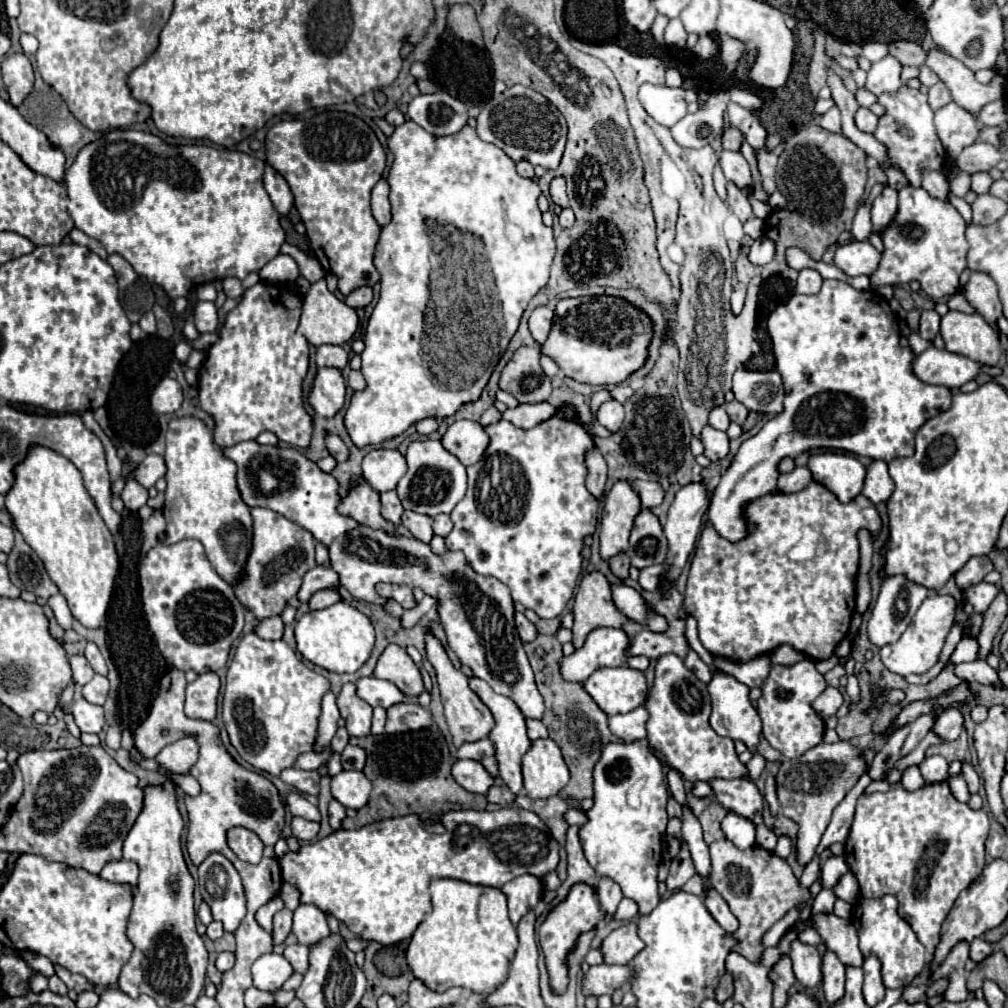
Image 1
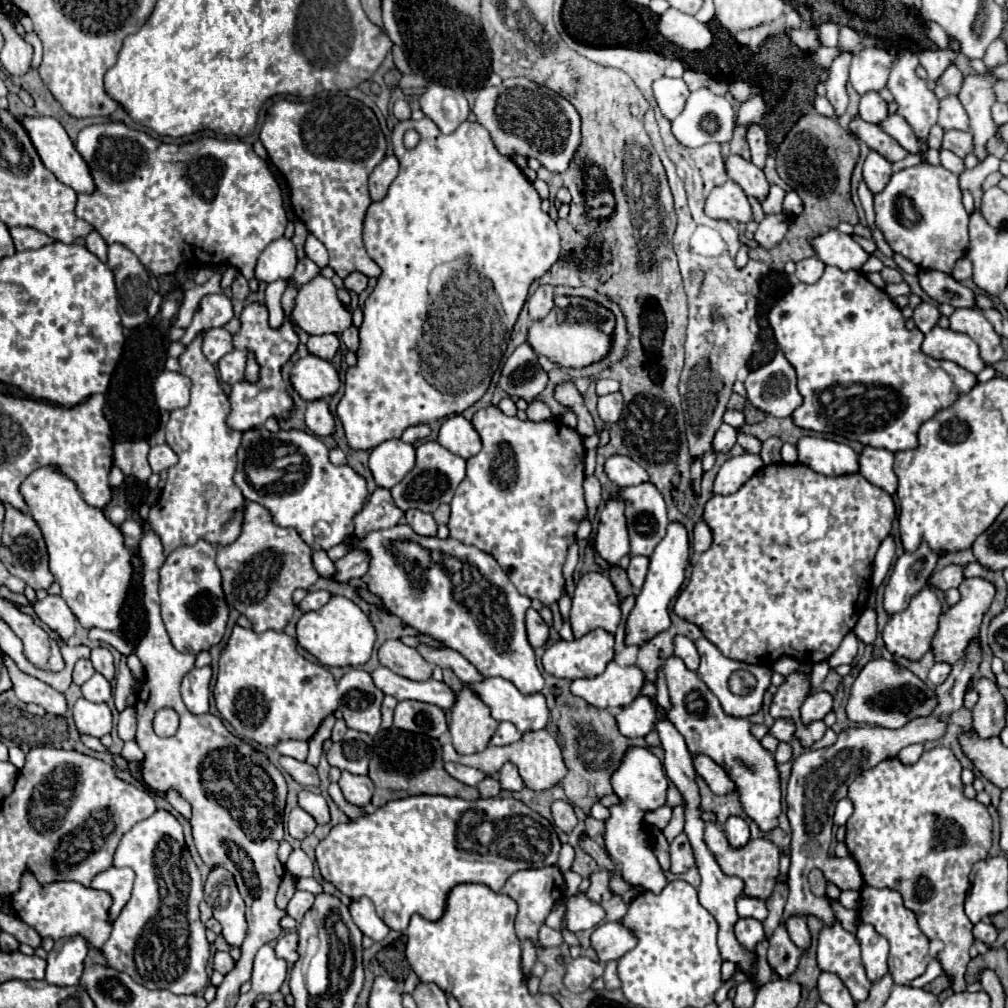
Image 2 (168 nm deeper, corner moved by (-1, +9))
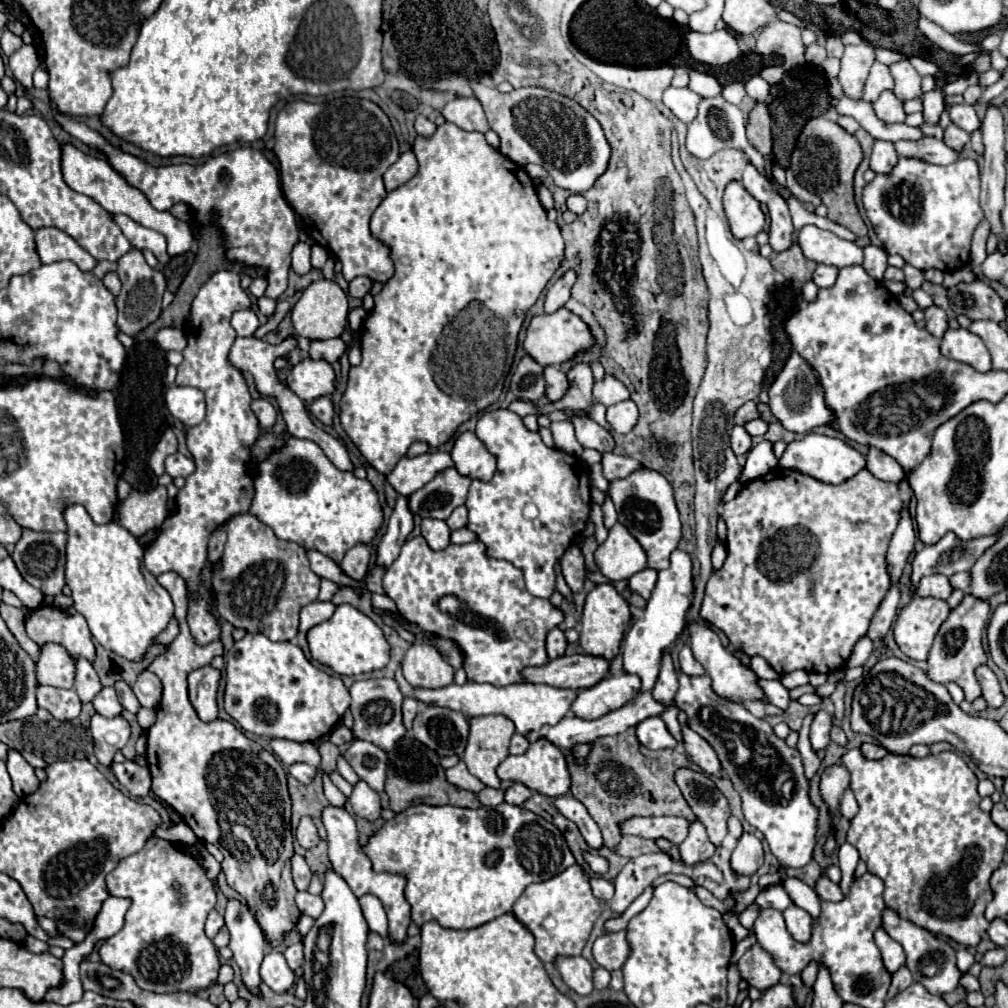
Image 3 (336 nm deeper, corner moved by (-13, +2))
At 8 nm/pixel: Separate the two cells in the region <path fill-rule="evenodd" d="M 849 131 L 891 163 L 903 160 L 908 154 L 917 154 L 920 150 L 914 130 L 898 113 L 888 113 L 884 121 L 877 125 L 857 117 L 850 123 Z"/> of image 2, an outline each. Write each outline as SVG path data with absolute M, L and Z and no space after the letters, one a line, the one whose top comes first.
M888 113L884 121L877 125L886 134L892 136L909 154L919 153L919 139L916 137L914 130L912 130L908 122L905 121L905 118L901 117L900 114Z
M860 117L850 123L849 131L857 139L865 142L870 150L879 152L891 163L903 160L909 154L892 136L881 130L878 125L864 122Z

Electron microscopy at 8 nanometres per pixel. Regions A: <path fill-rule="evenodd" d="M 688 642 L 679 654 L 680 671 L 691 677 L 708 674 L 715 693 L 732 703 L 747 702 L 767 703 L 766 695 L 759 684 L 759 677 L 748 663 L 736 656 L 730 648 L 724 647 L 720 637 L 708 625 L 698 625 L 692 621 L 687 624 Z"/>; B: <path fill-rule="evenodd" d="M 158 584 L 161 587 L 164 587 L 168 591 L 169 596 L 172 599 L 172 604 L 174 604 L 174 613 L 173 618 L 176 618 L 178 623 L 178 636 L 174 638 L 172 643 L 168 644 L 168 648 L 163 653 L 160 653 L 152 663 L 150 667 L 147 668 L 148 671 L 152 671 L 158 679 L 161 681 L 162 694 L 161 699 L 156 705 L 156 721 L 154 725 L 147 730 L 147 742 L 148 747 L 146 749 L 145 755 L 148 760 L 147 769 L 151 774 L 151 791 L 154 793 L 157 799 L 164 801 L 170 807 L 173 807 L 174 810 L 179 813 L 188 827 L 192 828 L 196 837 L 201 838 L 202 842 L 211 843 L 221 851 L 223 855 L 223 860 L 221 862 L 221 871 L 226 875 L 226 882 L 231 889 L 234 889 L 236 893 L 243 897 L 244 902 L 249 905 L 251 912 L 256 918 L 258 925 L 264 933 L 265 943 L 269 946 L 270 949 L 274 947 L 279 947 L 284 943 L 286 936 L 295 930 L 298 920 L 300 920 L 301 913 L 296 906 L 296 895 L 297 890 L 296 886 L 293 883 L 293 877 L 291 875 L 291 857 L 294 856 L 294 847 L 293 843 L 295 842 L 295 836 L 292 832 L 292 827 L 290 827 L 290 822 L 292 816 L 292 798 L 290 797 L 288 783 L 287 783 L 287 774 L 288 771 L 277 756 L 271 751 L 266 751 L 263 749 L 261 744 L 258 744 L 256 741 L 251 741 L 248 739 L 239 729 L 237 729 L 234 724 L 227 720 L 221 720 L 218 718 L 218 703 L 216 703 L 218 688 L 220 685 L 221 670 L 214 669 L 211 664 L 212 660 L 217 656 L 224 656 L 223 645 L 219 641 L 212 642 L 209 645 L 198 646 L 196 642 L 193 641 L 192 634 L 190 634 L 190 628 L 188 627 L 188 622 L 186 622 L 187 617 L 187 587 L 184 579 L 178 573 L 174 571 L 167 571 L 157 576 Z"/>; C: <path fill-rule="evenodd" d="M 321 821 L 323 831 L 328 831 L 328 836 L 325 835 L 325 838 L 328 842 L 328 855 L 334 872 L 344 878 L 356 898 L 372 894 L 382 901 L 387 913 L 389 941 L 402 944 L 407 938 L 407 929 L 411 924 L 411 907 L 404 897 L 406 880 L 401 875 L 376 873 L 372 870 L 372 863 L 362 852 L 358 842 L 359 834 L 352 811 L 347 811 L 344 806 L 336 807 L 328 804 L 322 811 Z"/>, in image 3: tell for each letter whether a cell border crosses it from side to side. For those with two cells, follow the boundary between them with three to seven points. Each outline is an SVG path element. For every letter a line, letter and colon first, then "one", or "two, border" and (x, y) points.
A: two, border (686, 644), (691, 648), (691, 652), (703, 666), (705, 673)
B: two, border (210, 665), (196, 668), (187, 677), (188, 698), (201, 720), (218, 718)
C: one

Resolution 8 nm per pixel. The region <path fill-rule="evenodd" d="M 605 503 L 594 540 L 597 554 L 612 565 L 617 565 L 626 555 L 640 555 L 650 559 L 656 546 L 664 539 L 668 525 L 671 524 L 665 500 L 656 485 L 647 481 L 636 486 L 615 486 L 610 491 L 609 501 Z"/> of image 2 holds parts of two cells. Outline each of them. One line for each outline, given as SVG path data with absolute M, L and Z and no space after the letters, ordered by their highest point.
M642 482L636 486L615 486L610 491L610 499L619 499L624 502L624 517L627 522L627 529L630 542L630 555L652 557L652 553L667 532L667 527L671 524L668 519L667 507L662 493L653 482Z
M609 499L605 503L597 525L595 550L608 563L617 565L623 556L630 555L625 506L623 500L619 499Z

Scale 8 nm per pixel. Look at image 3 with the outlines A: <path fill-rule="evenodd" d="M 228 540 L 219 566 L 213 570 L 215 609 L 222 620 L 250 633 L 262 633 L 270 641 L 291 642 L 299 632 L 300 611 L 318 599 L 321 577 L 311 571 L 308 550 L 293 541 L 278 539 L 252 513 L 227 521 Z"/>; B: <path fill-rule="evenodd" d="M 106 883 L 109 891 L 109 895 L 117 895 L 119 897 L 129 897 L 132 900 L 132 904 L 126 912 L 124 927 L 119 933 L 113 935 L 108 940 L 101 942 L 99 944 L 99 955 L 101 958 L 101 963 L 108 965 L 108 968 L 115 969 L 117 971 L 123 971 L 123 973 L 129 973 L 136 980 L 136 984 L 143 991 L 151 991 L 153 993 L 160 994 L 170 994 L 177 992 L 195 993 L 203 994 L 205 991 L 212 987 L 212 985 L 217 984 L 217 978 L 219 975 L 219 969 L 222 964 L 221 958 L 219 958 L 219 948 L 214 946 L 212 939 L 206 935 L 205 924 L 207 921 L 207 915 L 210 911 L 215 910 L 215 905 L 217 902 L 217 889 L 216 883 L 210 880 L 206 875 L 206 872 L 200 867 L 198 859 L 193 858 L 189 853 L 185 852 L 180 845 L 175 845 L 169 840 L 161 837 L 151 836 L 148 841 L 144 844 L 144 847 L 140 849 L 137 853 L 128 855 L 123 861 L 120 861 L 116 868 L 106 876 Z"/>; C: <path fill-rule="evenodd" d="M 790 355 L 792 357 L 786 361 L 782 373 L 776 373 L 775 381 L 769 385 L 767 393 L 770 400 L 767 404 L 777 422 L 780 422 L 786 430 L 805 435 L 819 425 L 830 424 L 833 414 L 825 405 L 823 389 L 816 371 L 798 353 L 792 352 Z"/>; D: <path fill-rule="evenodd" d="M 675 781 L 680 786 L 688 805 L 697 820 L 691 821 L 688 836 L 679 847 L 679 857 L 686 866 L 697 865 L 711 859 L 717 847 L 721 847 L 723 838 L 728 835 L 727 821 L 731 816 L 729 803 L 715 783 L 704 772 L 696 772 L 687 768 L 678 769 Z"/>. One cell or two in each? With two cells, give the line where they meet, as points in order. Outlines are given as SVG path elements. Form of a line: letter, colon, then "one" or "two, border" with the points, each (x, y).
A: one
B: one
C: one
D: two, border (696, 820), (703, 826), (708, 839), (716, 847)

